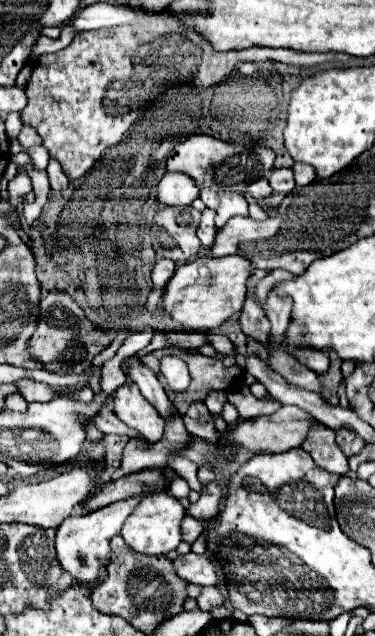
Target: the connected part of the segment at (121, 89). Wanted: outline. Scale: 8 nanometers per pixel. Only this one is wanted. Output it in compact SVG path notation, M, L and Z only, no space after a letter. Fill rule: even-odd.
M153 20L147 24L81 32L67 48L37 58L25 86L29 104L19 114L25 126L39 132L49 156L63 166L69 180L75 180L95 164L101 152L115 146L131 124L143 118L147 104L161 96L169 86L197 84L197 88L211 88L225 80L243 60L277 60L295 66L317 66L333 60L349 62L351 58L353 56L343 52L301 54L271 48L217 52L215 48L209 48L209 40L197 36L197 32L185 28L179 20Z

